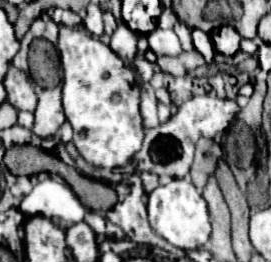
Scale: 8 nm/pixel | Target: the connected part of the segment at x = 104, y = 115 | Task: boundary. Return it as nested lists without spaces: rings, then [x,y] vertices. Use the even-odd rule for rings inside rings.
[[[61,26],[57,44],[63,68],[63,110],[66,120],[73,126],[73,144],[85,160],[101,168],[125,166],[143,142],[143,124],[139,114],[139,86],[135,86],[135,72],[131,64],[125,64],[107,44],[85,36],[73,28]]]

